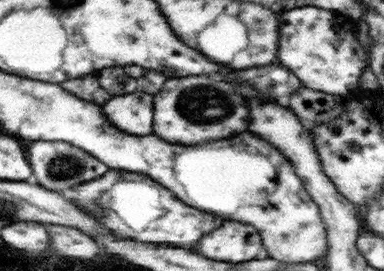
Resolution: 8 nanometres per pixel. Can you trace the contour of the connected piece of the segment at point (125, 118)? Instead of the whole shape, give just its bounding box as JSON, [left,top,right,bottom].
[106,89,155,135]

